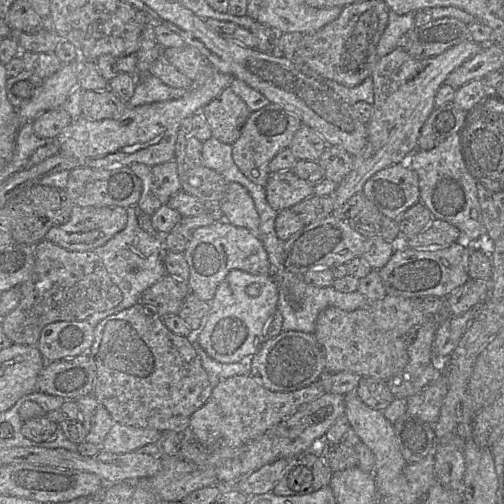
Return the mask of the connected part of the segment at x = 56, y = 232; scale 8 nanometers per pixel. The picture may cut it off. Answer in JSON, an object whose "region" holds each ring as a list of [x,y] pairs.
{"region":[[[75,205],[68,222],[51,228],[45,240],[73,252],[94,251],[126,224],[126,208]]]}

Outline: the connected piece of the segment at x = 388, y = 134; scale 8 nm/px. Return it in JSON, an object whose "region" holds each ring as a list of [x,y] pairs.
{"region":[[[472,39],[463,41],[446,51],[430,58],[416,58],[411,56],[402,46],[392,50],[389,54],[379,58],[370,76],[373,79],[373,114],[367,127],[367,142],[364,148],[354,157],[353,167],[350,173],[337,184],[333,193],[334,213],[339,215],[343,205],[355,194],[362,192],[363,186],[378,171],[393,164],[406,163],[409,156],[417,150],[417,142],[420,130],[435,109],[434,98],[438,89],[444,84],[447,76],[462,65],[465,61],[481,51],[483,45]]]}

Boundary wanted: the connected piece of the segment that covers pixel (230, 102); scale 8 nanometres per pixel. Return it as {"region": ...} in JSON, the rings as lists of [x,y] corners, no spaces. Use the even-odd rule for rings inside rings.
{"region":[[[228,86],[210,101],[200,113],[207,121],[213,137],[223,143],[232,144],[240,136],[251,111]]]}

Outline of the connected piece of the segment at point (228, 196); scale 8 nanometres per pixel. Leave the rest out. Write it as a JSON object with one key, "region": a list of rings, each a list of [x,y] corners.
{"region":[[[230,182],[221,202],[223,220],[242,227],[260,238],[260,219],[248,190],[237,182]]]}

